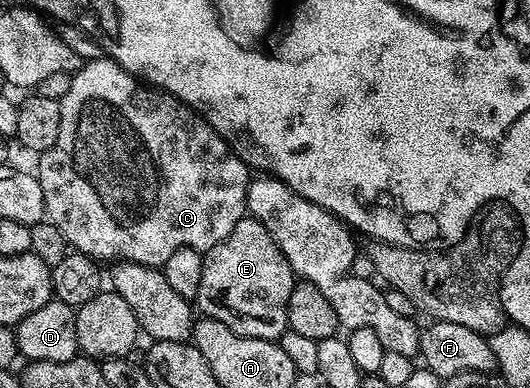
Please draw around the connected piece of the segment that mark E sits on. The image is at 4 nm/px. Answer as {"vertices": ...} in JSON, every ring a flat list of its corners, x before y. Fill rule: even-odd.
{"vertices":[[245,217,237,221,237,225,233,225,233,233,229,233,229,237,217,241,217,245,213,245,203,255,201,289,197,289,194,302,203,310,202,314,206,318,221,321,221,325,229,325,229,329,233,329,238,335,275,341,288,330,287,306,296,282,295,272,285,253,281,253,277,241,273,241,273,237,269,235,269,229,265,229,261,221]]}

